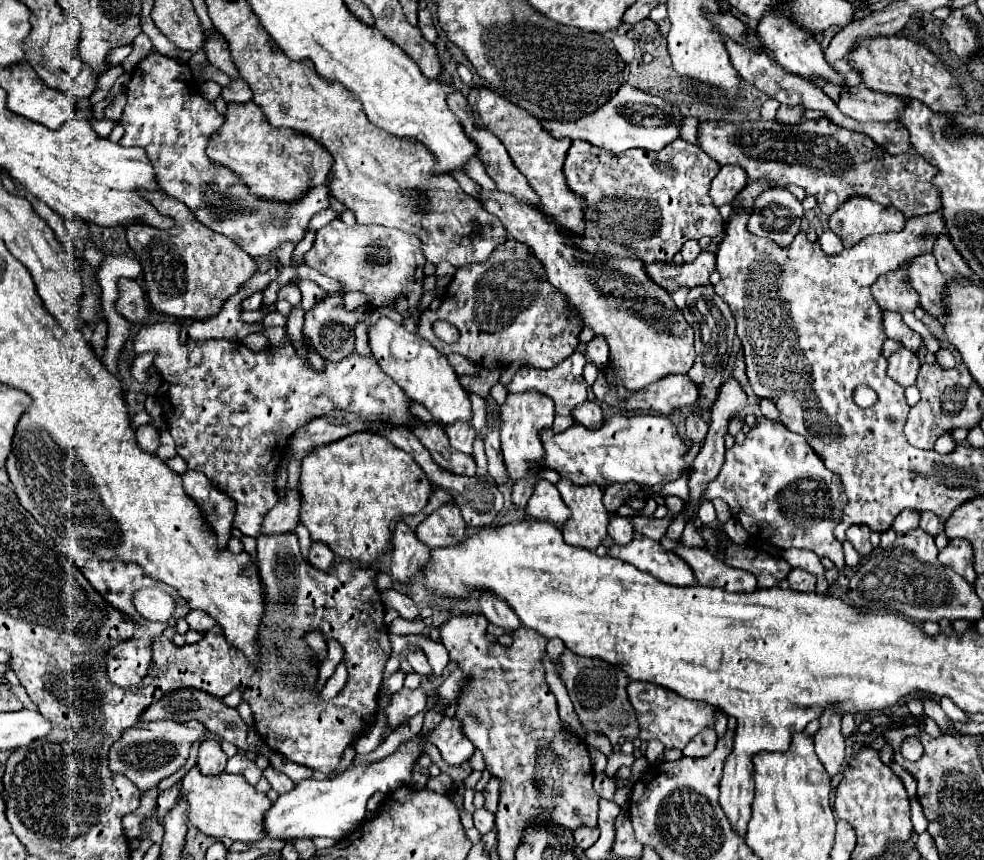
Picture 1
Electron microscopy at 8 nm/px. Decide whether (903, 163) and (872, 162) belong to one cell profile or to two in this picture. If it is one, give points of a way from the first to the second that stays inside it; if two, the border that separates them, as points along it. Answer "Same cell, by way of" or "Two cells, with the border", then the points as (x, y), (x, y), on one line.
Same cell, by way of (887, 169)

